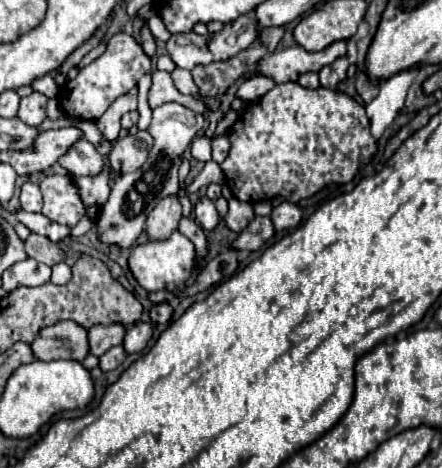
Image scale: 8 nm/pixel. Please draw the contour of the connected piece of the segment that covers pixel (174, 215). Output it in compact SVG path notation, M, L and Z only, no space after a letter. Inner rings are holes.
M177 196L163 198L149 214L145 222L145 232L149 240L163 240L169 238L171 232L179 226L181 218L181 204L177 202Z

